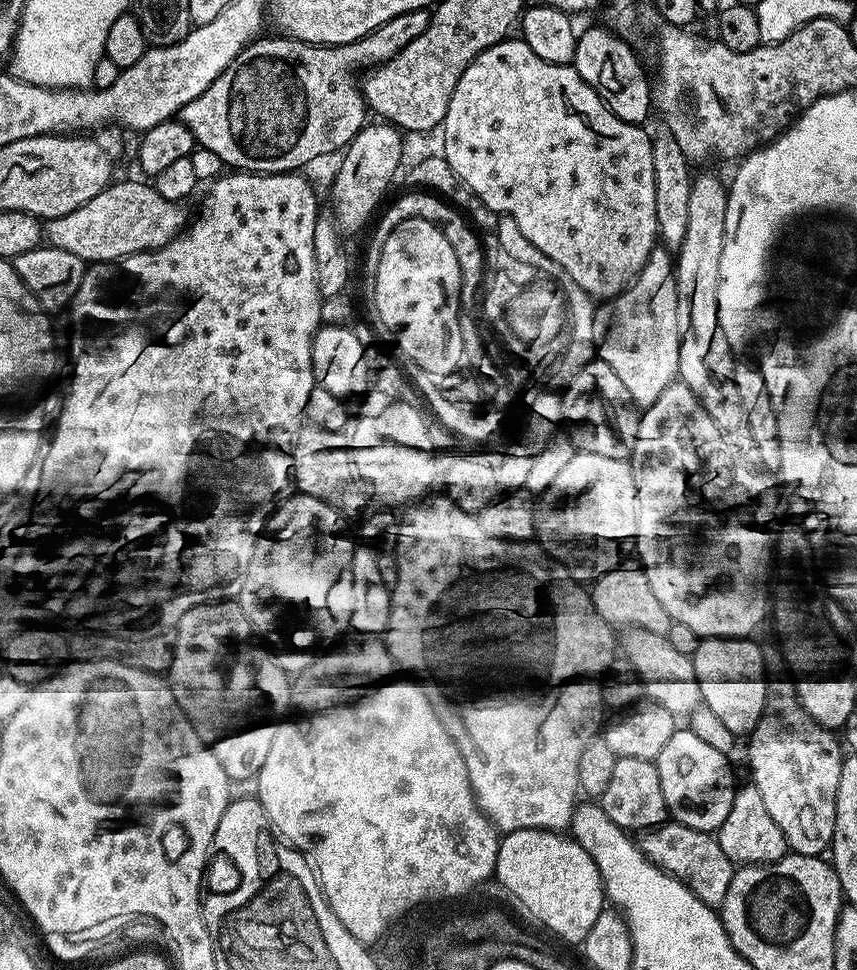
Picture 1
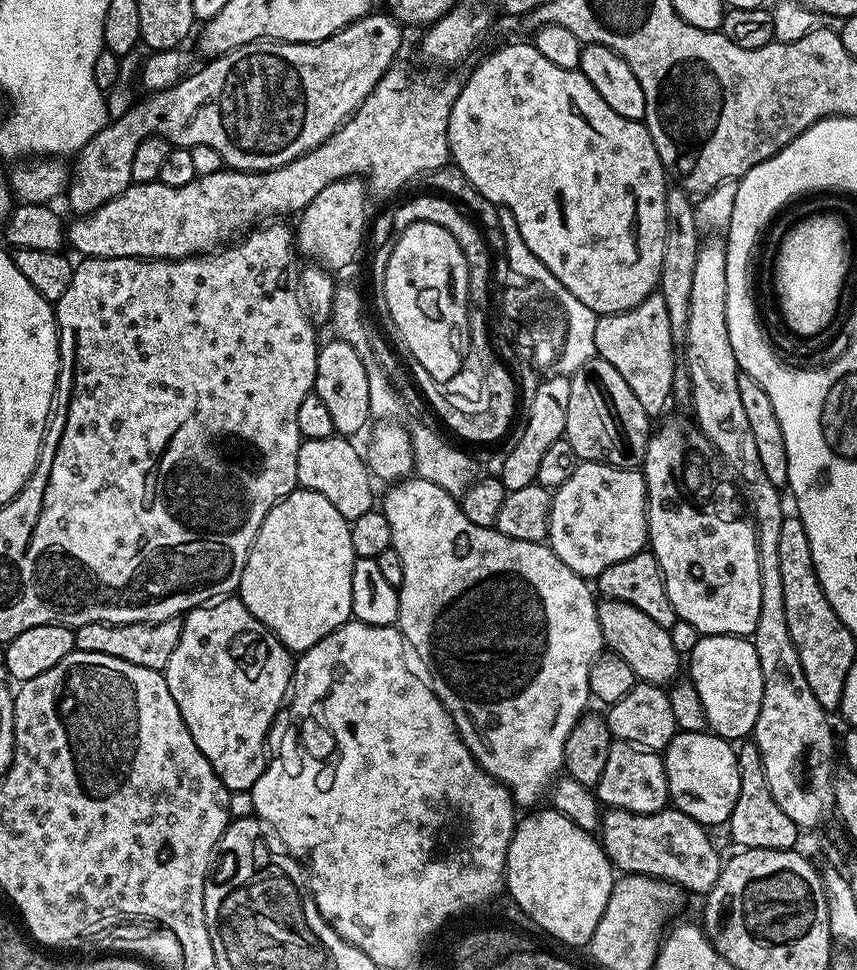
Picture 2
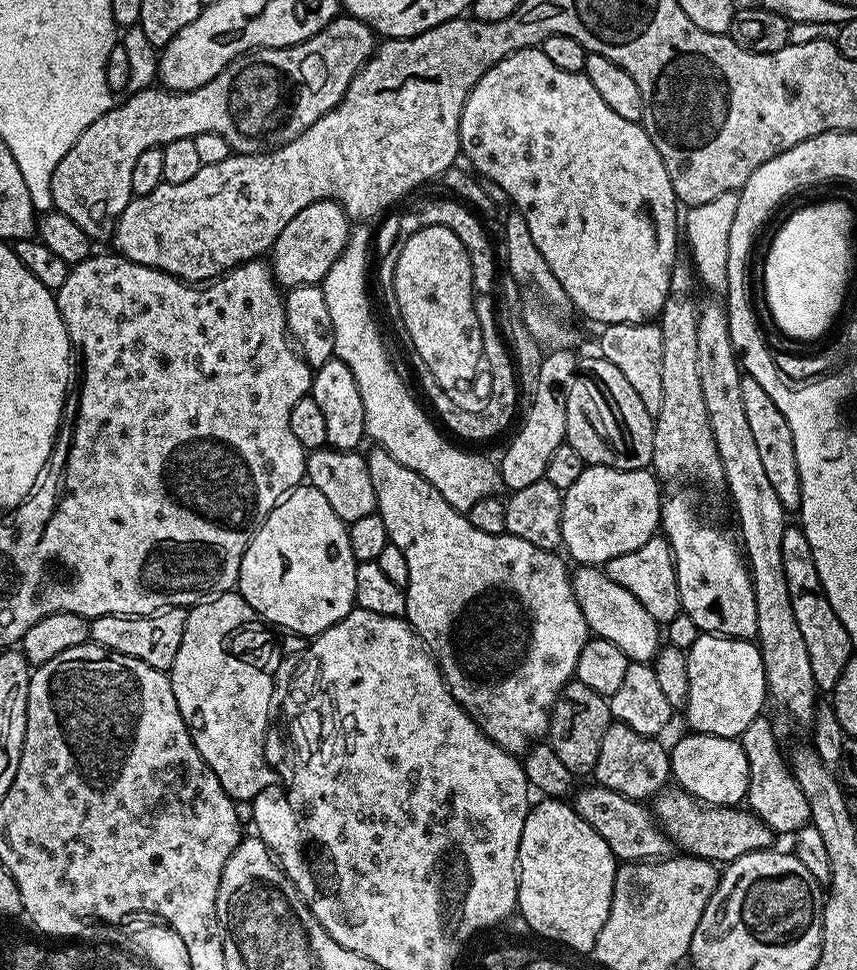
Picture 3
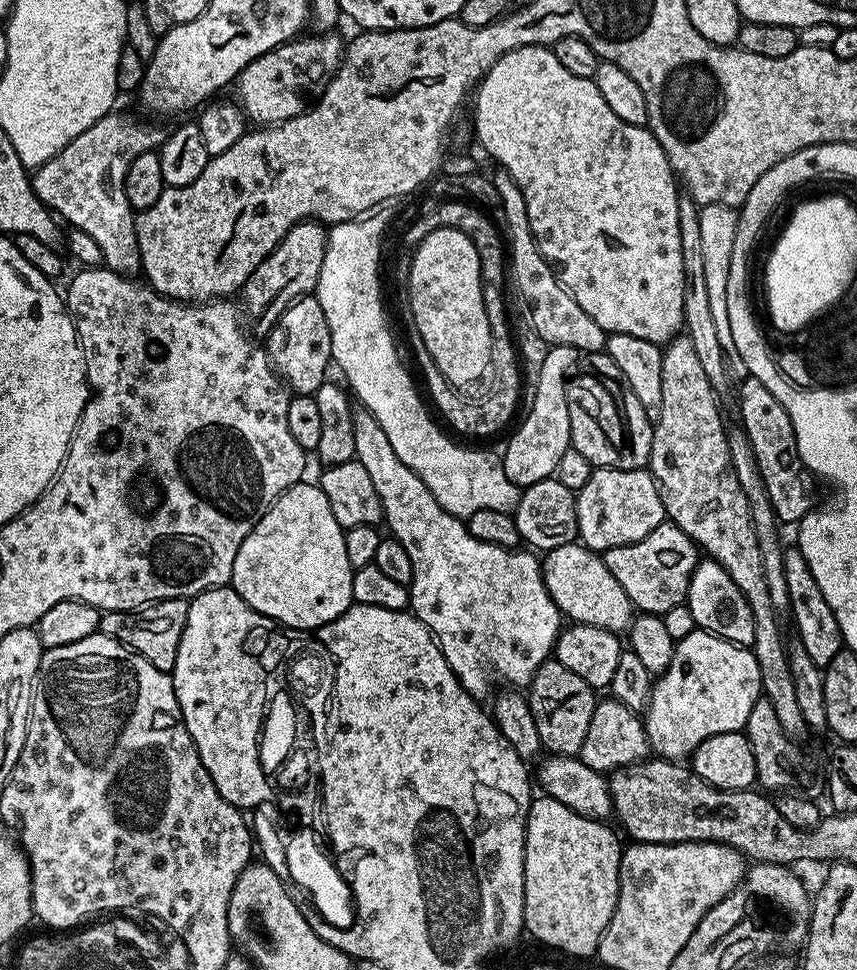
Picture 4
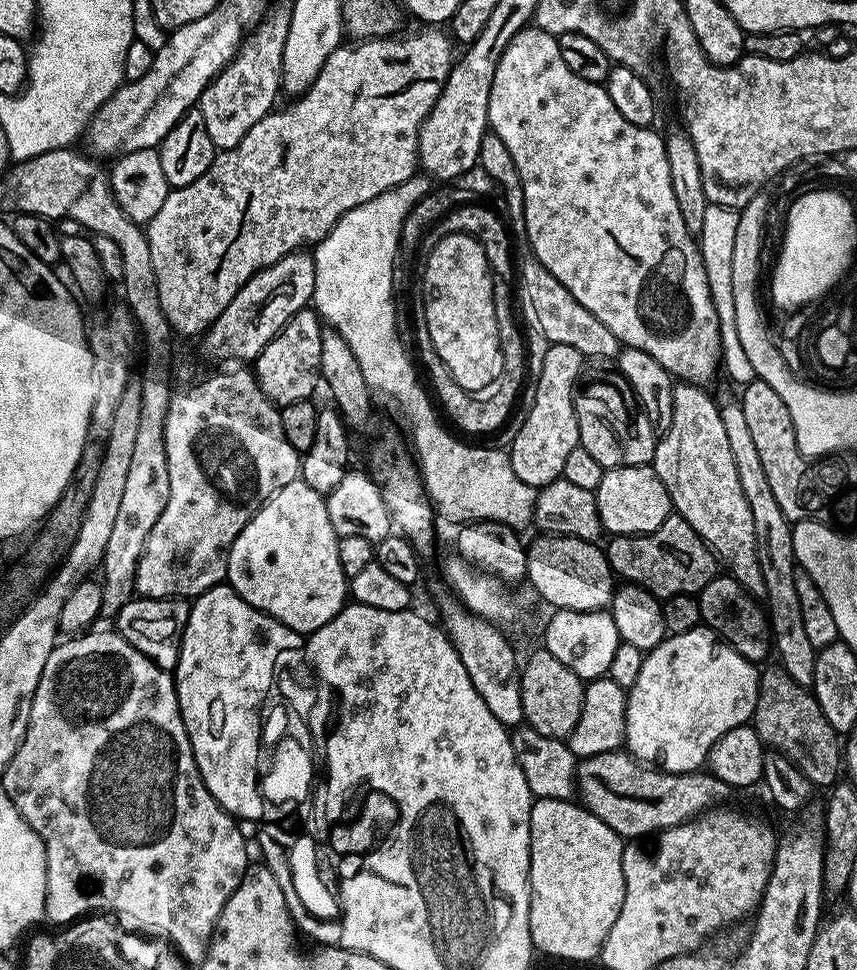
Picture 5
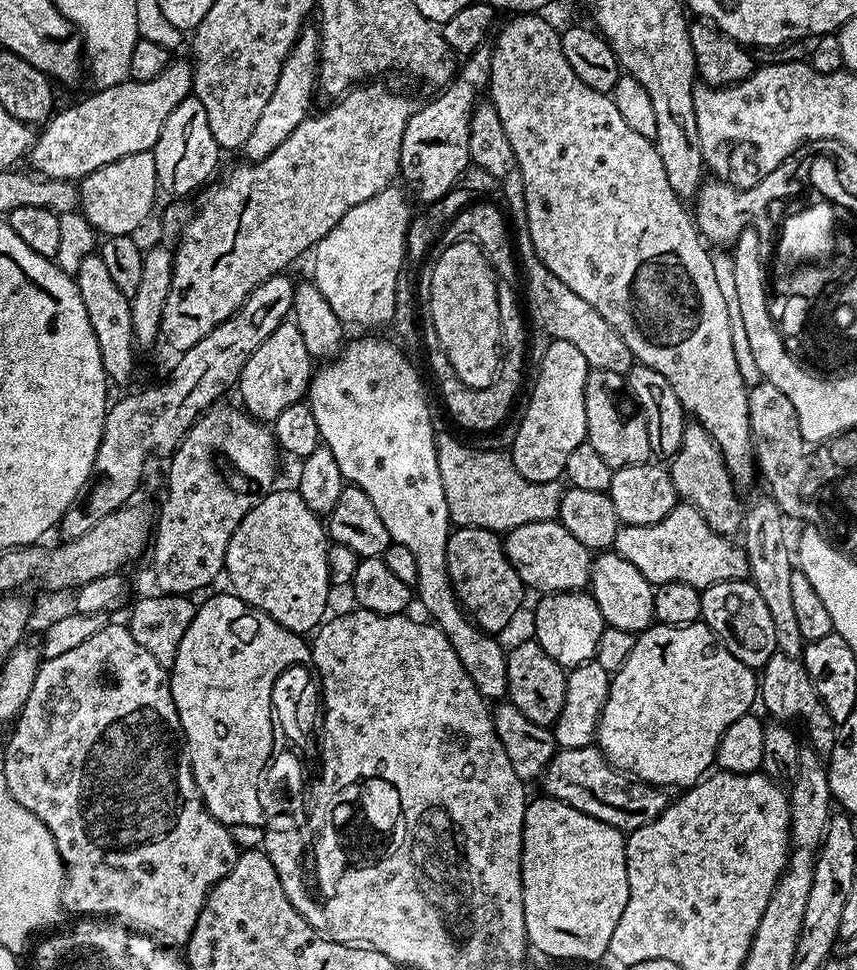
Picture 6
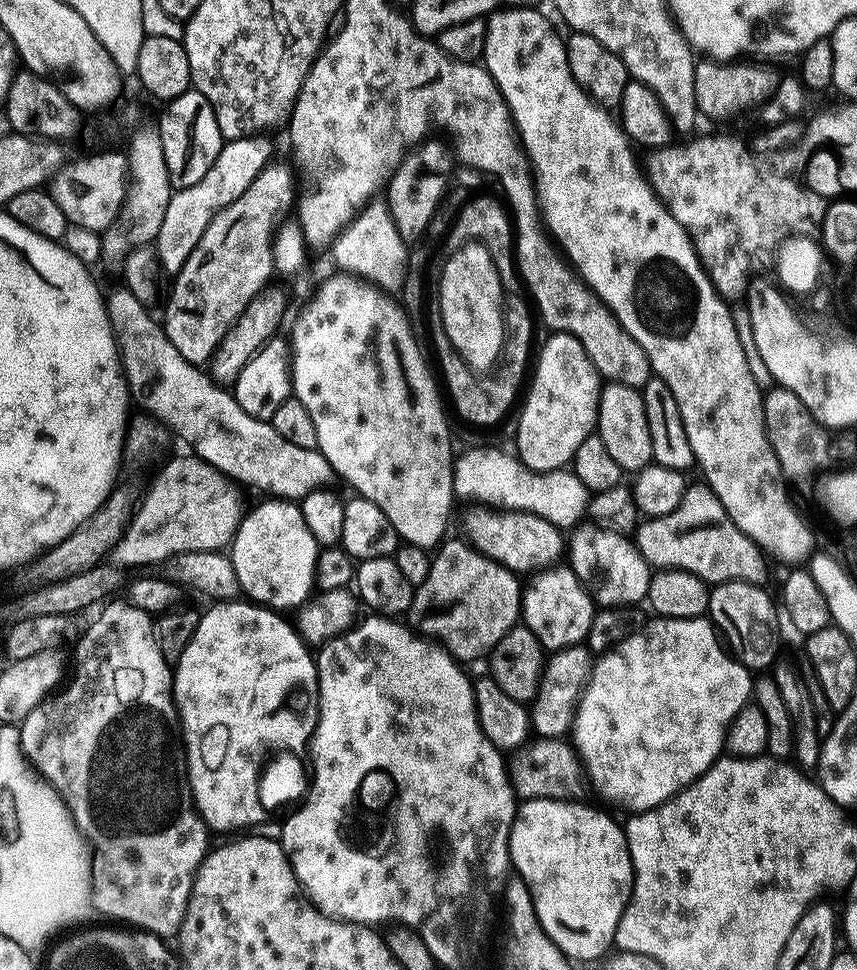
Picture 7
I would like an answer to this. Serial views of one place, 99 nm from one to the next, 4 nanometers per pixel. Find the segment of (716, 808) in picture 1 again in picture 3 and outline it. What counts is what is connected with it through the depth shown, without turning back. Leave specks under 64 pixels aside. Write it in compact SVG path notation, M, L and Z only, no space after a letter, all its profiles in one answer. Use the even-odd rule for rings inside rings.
M689 731L687 735L676 745L671 745L671 779L701 804L739 805L748 795L750 774L750 766L746 762L746 750L742 750L739 739L694 731Z

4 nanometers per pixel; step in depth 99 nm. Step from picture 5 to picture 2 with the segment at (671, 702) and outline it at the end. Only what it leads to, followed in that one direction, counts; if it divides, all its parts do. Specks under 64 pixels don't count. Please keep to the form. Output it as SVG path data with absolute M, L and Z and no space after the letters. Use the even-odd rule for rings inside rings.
M701 635L690 653L690 660L690 678L698 690L698 698L702 698L702 710L706 710L708 728L723 740L740 742L751 737L758 722L758 710L762 706L762 666L758 662L758 650L754 650L751 639Z

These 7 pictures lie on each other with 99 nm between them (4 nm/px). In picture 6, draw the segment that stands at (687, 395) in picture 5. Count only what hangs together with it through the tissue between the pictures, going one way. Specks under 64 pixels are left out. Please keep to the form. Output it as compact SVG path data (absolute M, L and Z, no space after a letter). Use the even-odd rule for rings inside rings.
M692 422L685 427L682 446L678 454L671 457L670 471L677 497L681 501L693 504L702 514L702 518L706 518L710 527L727 537L741 531L745 509L742 504L740 506L740 500L736 497L737 485L724 464L718 446L703 426Z

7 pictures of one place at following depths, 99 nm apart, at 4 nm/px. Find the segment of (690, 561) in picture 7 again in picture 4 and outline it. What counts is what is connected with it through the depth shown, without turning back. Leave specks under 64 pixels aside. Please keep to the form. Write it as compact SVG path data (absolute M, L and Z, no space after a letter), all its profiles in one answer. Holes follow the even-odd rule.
M662 523L646 534L646 538L626 546L614 546L602 555L606 570L610 570L618 586L626 590L633 609L663 617L666 610L674 610L674 606L687 601L688 587L698 563L698 549L678 525Z

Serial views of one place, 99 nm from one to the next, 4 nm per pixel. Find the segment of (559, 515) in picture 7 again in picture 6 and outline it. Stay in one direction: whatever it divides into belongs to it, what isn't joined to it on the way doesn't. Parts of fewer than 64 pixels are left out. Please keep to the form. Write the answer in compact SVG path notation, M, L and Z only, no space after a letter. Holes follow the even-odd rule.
M444 435L437 439L436 453L453 525L488 528L497 534L507 534L523 524L557 519L562 499L561 485L556 482L535 484L522 478L505 453L503 456L500 452L479 452Z

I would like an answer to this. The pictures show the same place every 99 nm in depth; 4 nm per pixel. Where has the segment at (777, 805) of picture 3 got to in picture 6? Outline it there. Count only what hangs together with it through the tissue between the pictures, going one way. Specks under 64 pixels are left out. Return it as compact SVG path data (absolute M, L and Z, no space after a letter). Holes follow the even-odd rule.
M777 651L766 662L758 676L758 700L768 710L772 718L780 722L793 722L800 719L808 731L807 743L821 754L832 751L832 744L836 741L838 727L830 718L826 706L822 706L822 698L814 690L810 678L804 669L803 659L791 656L782 651Z

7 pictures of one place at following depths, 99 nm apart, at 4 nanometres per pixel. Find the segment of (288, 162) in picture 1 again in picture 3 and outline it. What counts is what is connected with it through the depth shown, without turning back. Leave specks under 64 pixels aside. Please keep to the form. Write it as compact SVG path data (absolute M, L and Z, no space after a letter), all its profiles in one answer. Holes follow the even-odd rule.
M341 14L321 28L318 35L311 36L301 44L245 52L237 60L231 60L217 76L210 78L206 86L198 86L198 90L169 92L163 86L153 86L125 95L121 104L119 101L110 111L102 114L98 122L86 126L86 130L82 130L82 138L78 138L78 142L66 150L66 158L58 162L50 182L53 209L66 214L66 218L74 218L74 222L78 222L88 236L111 237L116 231L117 218L134 199L130 177L144 151L165 148L170 142L193 140L198 134L218 134L236 154L254 154L281 148L314 126L322 114L330 111L344 97L350 82L377 47L378 37L370 25L353 16Z

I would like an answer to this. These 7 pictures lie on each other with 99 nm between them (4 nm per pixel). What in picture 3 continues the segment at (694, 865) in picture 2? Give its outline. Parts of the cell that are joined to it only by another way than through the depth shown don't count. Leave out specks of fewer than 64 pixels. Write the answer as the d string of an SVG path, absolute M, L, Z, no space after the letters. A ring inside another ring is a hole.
M595 782L589 784L589 788L575 793L575 810L583 820L590 822L590 826L594 826L594 830L598 830L598 835L606 841L606 846L610 846L617 861L647 862L673 855L672 841L657 824L655 815L641 801L628 800L622 794Z

